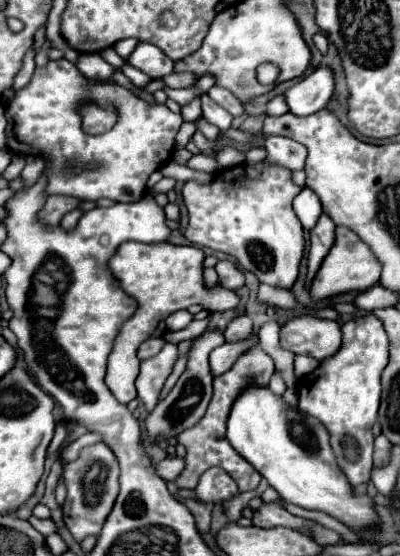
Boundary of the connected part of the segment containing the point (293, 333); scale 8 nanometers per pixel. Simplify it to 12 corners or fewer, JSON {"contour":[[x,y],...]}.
{"contour":[[313,316],[281,326],[293,354],[331,358],[343,342],[341,324]]}

